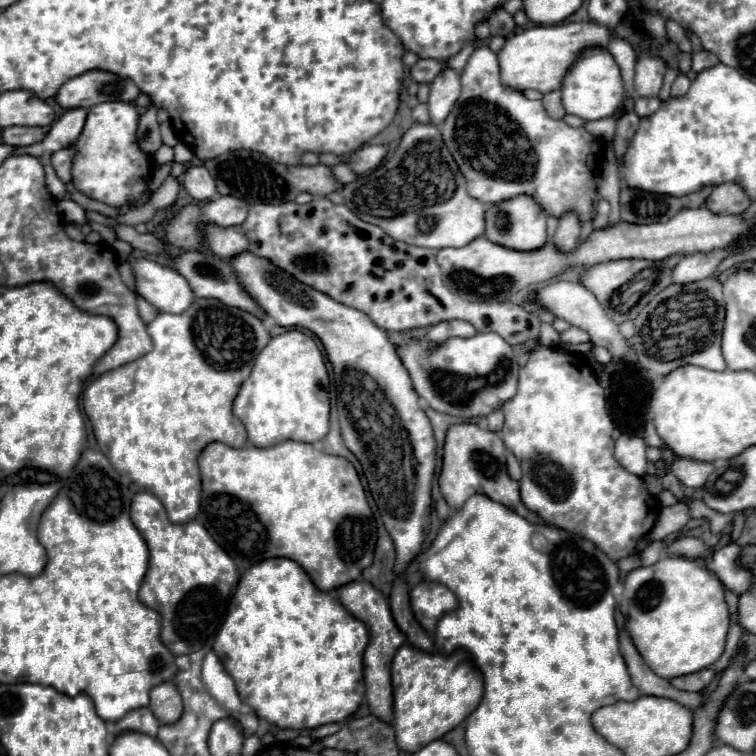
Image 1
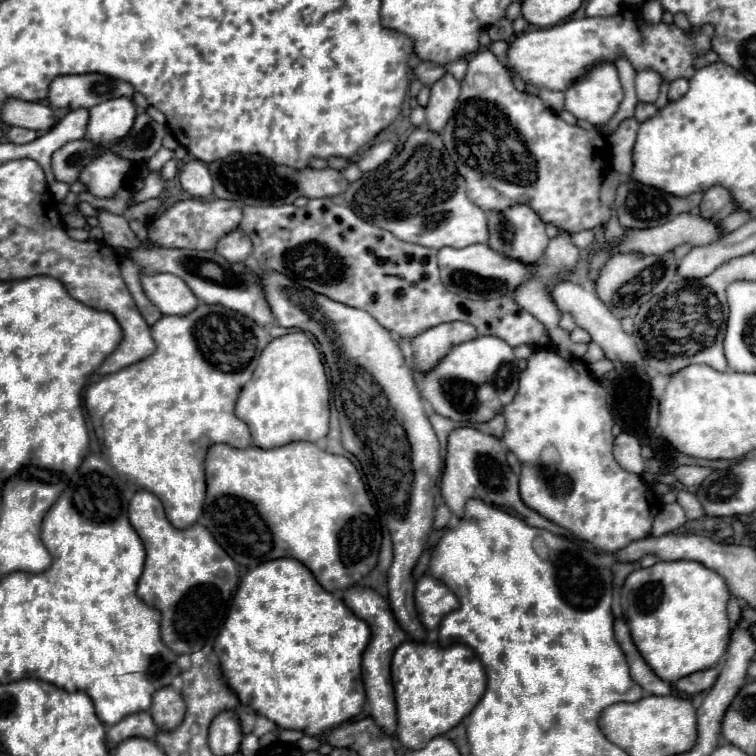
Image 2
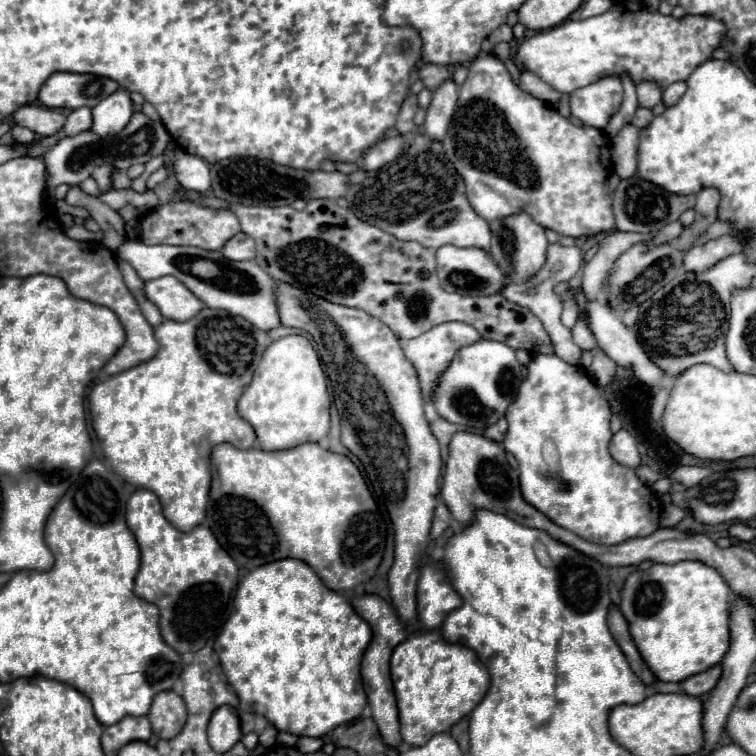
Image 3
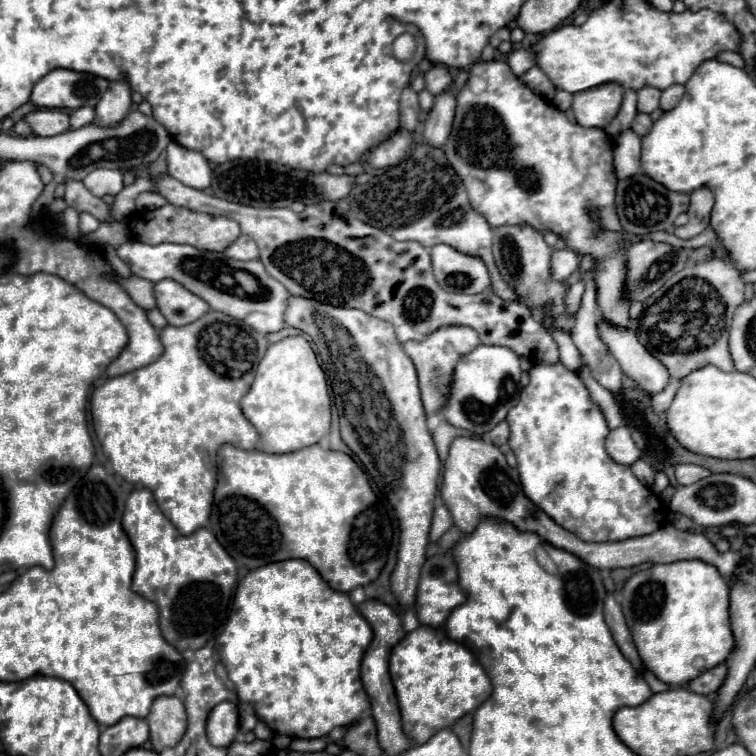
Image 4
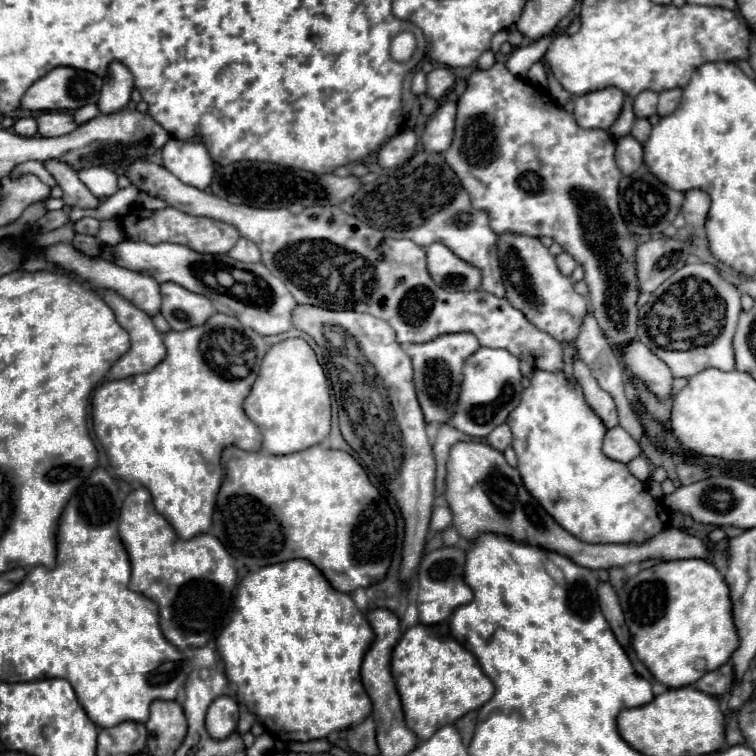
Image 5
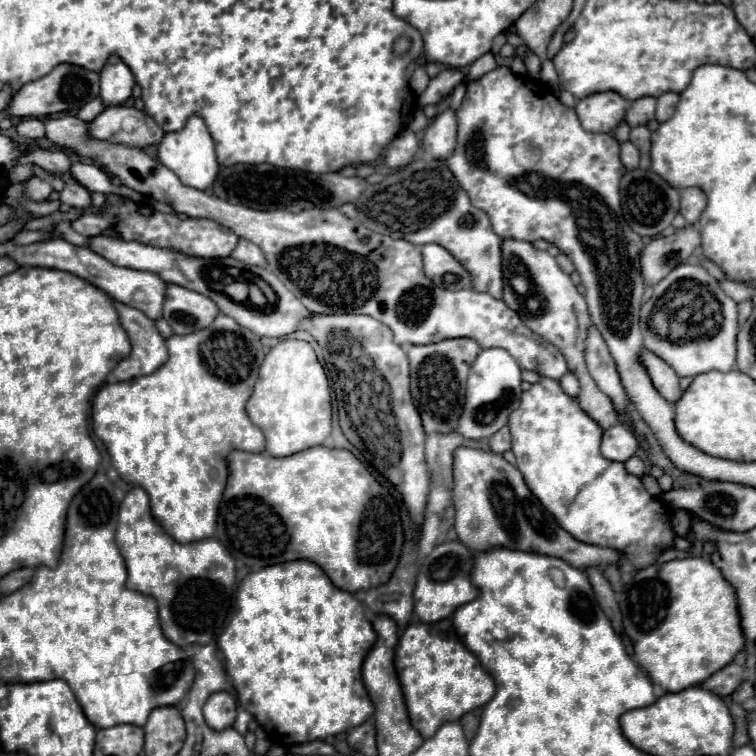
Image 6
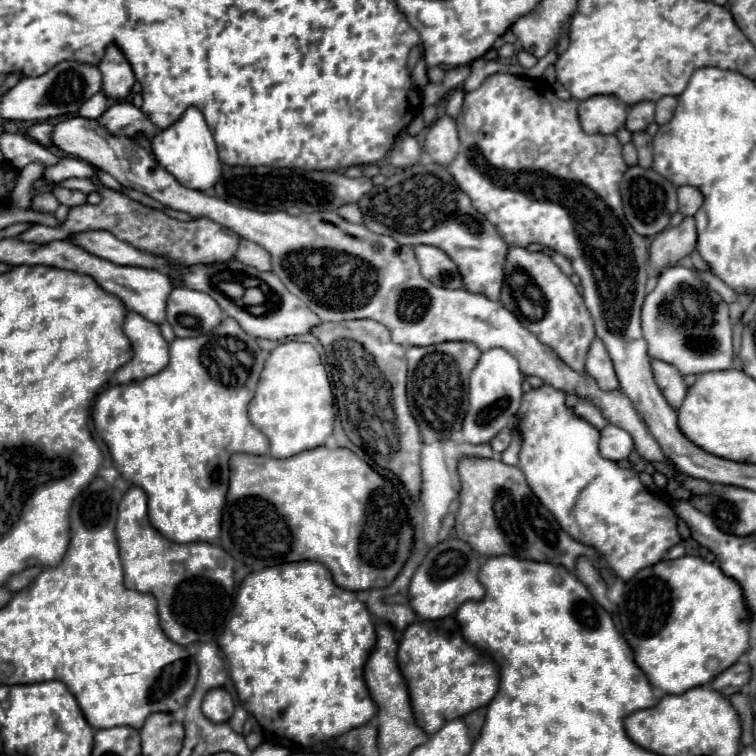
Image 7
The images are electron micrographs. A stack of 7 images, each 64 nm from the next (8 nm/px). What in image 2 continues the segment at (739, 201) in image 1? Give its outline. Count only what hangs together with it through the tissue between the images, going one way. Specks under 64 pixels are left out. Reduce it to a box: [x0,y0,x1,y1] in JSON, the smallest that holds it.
[700,186,736,222]

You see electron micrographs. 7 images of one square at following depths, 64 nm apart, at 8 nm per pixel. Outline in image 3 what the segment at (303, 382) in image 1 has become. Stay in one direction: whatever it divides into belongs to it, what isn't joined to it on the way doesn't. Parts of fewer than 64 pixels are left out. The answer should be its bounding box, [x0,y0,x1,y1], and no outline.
[238,336,330,452]

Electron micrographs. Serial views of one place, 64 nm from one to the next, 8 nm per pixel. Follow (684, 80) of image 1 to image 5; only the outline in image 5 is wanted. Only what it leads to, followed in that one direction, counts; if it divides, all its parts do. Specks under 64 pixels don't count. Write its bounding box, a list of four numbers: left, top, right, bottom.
[658,88,682,118]

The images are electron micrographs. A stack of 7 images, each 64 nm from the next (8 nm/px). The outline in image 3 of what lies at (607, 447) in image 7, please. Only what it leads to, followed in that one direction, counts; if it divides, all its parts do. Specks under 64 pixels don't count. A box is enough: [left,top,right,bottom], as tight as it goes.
[610,430,640,468]

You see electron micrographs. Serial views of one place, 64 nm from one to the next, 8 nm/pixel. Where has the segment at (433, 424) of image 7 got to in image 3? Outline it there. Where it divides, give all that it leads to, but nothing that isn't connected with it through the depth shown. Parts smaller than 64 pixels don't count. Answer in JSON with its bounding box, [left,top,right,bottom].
[404,322,480,400]

